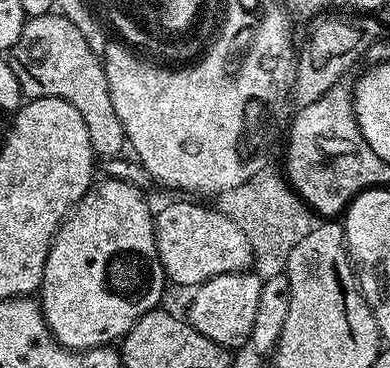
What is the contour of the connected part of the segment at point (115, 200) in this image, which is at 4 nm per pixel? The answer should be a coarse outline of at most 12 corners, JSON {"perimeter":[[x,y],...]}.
{"perimeter":[[128,180],[77,201],[45,258],[43,317],[76,350],[122,341],[165,285]]}

